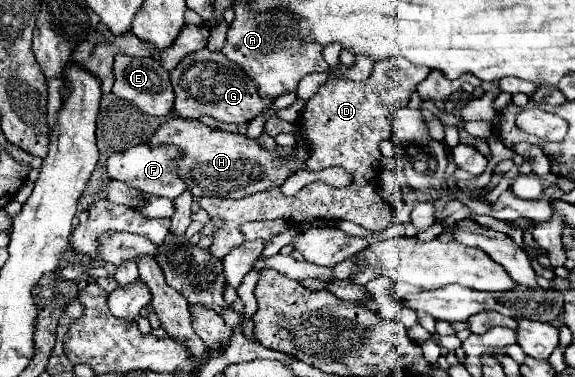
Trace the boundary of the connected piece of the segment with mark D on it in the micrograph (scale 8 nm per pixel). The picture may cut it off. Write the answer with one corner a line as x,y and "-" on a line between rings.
394,56
394,60
376,62
370,80
358,82
344,82
338,78
328,78
316,96
312,96
300,118
296,120
300,132
308,140
310,158
306,160
306,170
318,172
324,168
340,166
352,174
352,184
344,188
328,186
326,182
312,182
304,186
294,196
284,196
280,188
272,188
266,192
252,194
242,200
230,198
200,198
198,204
204,208
212,220
220,220
222,224
212,232
212,246
208,252
224,260
228,252
244,244
244,234
240,226
244,222
256,220
276,220
282,218
290,224
304,224
308,220
350,220
366,230
386,230
392,226
394,208
388,200
382,200
378,194
378,176
380,176
380,158
382,152
378,144
382,140
392,138
392,118
398,106
406,106
416,86
430,74
426,66
416,66
404,60
404,56

